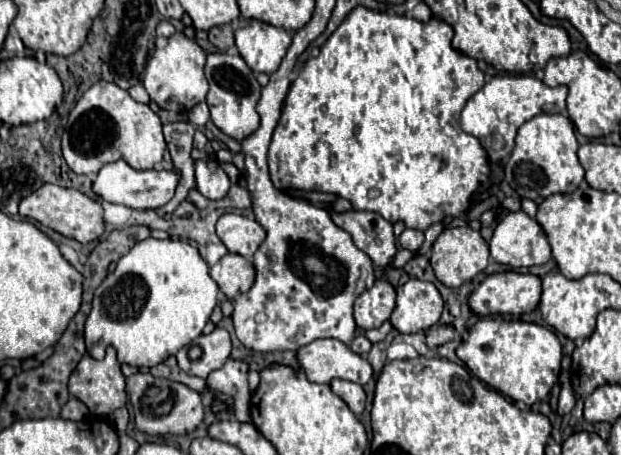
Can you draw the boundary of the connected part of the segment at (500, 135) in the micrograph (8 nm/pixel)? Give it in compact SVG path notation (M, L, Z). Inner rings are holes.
M495 75L487 81L463 107L461 129L475 135L491 161L505 159L515 145L519 127L539 113L563 113L567 99L567 87L547 87L533 75Z

